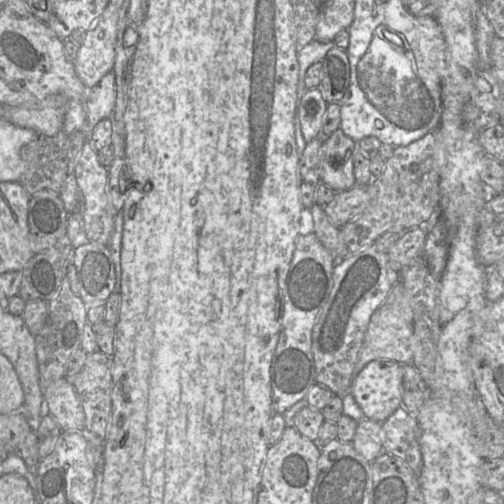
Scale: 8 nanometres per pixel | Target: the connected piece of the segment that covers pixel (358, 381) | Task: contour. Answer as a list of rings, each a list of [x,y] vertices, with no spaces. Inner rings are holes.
[[[389,359],[369,362],[353,379],[349,391],[366,418],[384,422],[402,405],[403,364]]]

